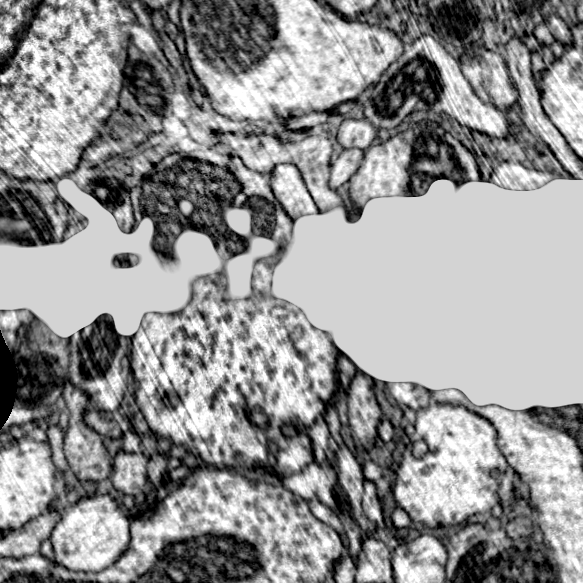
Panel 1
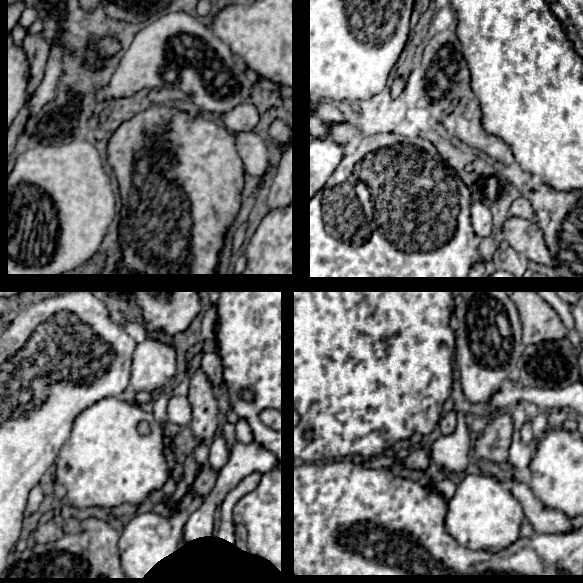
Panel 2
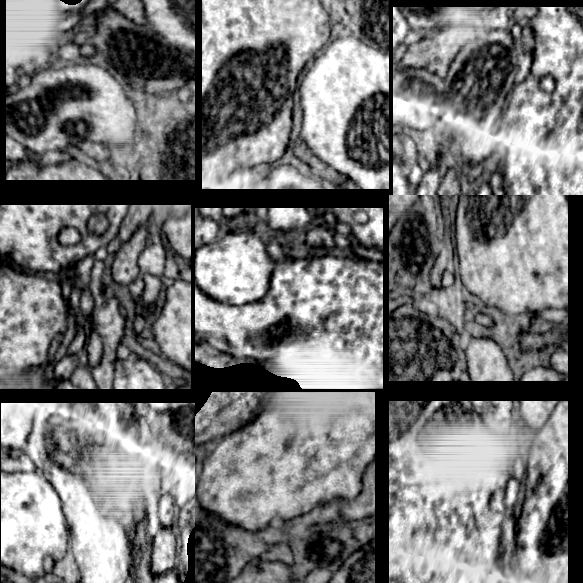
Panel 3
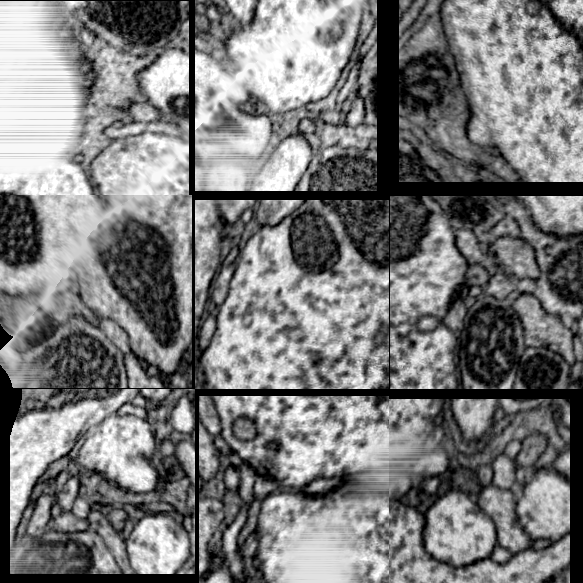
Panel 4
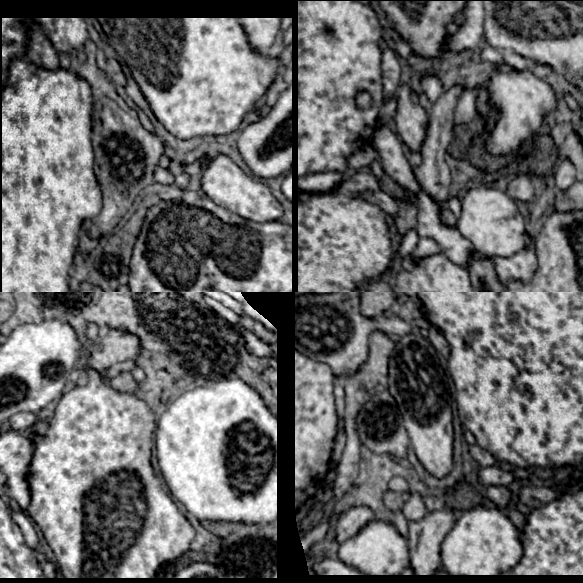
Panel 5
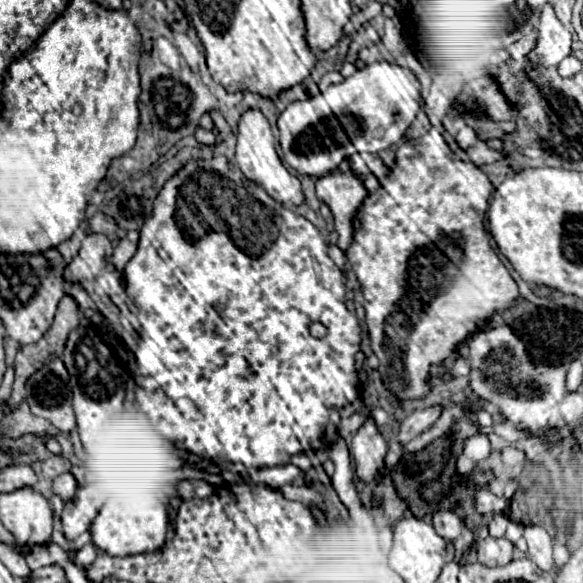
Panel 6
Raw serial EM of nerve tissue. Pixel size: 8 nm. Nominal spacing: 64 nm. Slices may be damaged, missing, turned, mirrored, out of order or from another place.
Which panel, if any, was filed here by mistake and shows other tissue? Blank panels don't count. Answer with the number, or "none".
none

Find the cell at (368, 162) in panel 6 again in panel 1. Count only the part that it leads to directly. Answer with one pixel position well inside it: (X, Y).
(354, 134)

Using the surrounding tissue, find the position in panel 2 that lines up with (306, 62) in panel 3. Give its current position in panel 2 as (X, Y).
(114, 184)

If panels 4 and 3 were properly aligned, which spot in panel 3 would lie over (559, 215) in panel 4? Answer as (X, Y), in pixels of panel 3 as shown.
(242, 520)

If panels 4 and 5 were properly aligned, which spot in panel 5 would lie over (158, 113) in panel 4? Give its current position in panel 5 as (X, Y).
(80, 368)

